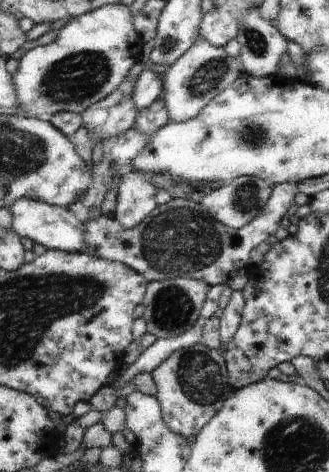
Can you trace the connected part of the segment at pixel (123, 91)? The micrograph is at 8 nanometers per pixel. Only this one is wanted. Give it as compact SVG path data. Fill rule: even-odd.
M148 63L134 66L119 90L84 112L83 126L94 140L110 140L135 127L140 110L136 108L132 94L134 94L136 80L147 66Z

